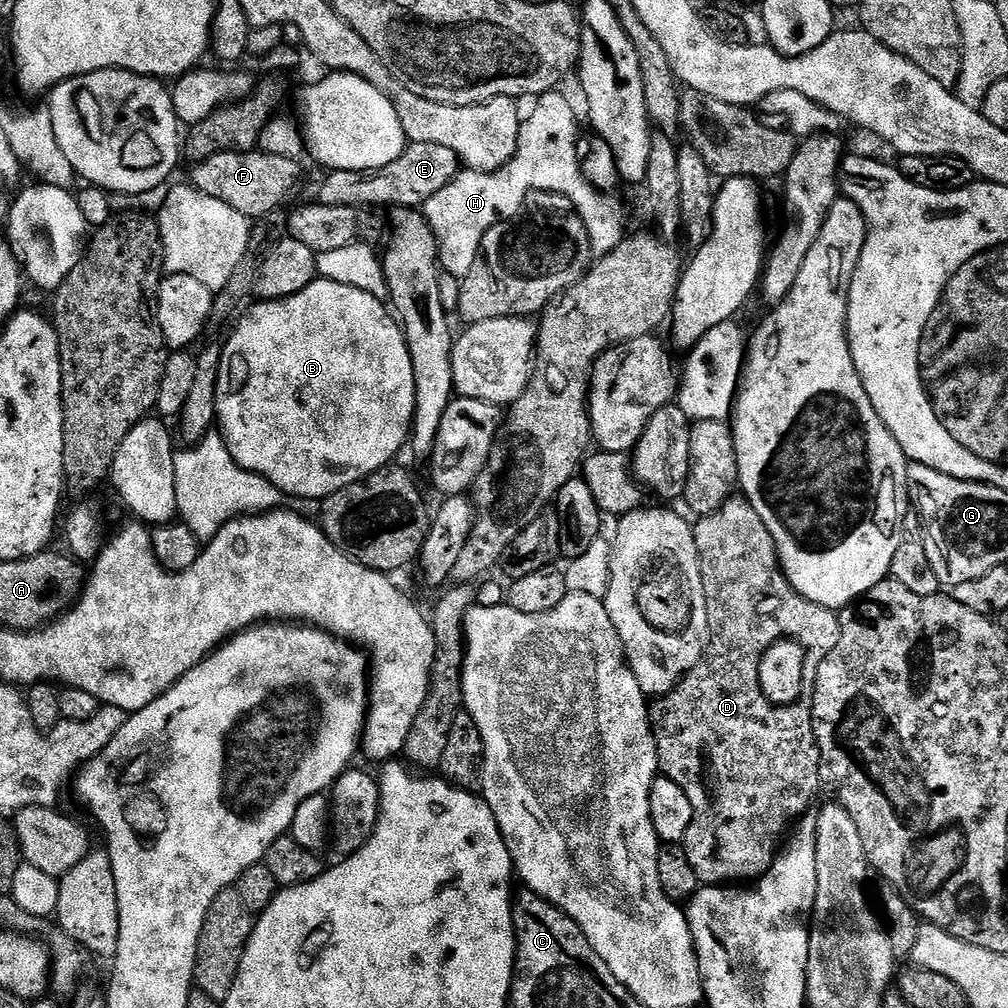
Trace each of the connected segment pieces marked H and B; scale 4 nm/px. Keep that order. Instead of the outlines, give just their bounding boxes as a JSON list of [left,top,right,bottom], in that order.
[[422,90,626,278],[216,278,414,502]]

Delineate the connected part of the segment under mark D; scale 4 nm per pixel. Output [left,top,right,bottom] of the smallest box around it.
[650,495,840,886]

